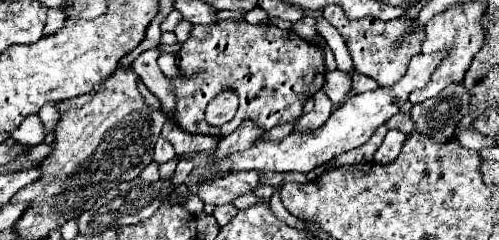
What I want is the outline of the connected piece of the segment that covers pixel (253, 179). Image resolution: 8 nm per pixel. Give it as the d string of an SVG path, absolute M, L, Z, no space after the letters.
M255 170L249 172L229 172L219 178L203 180L197 188L197 196L203 204L229 204L233 198L251 194L259 186L259 174Z

